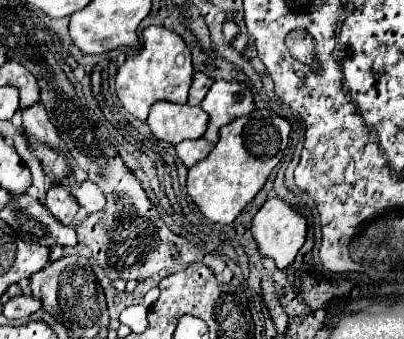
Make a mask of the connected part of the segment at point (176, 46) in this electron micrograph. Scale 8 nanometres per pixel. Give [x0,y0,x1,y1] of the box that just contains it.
[117,27,193,119]

